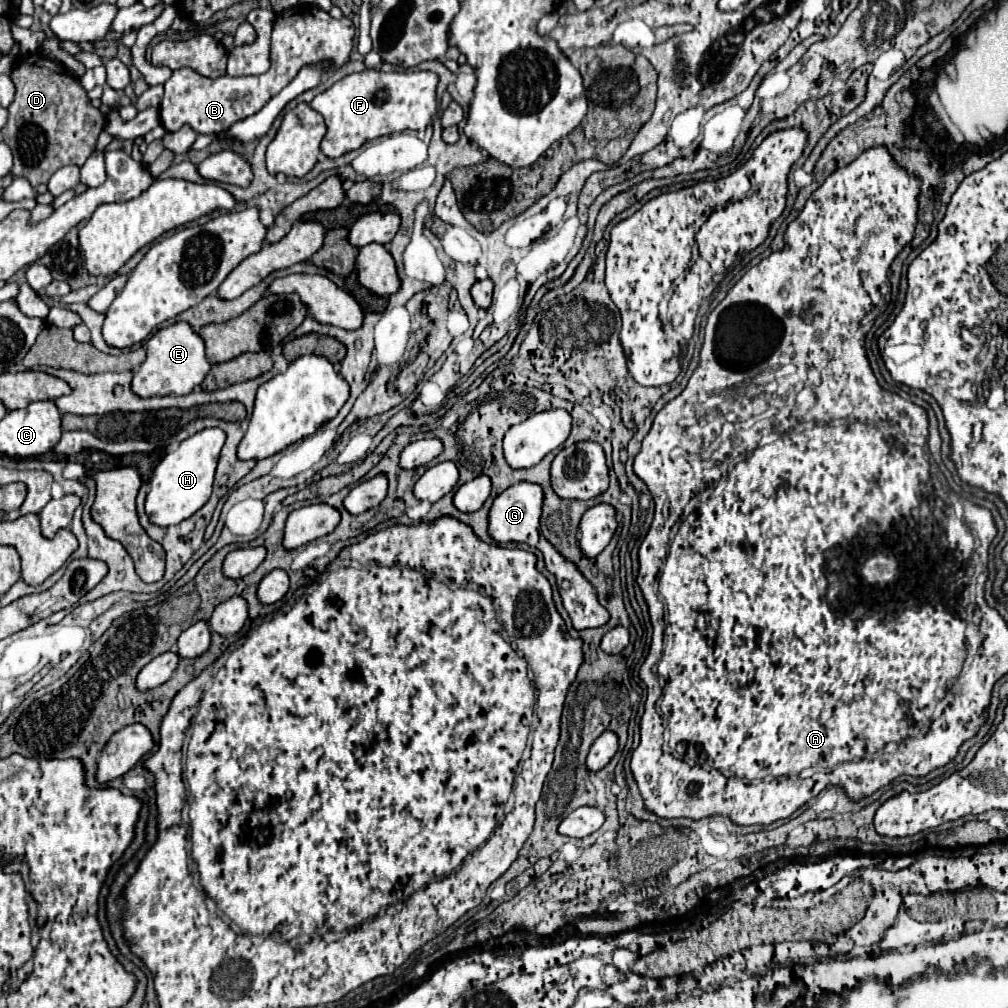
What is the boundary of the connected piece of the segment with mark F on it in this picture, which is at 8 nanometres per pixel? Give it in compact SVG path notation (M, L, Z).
M364 70L346 76L310 102L310 106L324 116L328 126L320 150L328 158L338 158L350 150L358 150L368 140L392 132L424 130L438 110L436 86L438 76L434 72Z

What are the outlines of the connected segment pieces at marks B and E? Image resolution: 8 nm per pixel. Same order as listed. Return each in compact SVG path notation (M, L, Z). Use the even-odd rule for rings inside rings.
M296 4L290 10L284 10L280 16L276 16L276 24L272 28L272 46L270 46L270 70L260 74L260 76L242 76L242 78L230 78L230 76L220 76L220 78L204 78L196 74L190 68L180 68L174 70L172 78L164 84L164 98L160 104L160 122L168 132L178 132L184 124L190 124L198 134L220 134L226 132L234 122L244 120L244 116L256 114L274 94L278 94L284 86L288 86L296 74L300 72L302 66L314 66L324 60L332 60L330 70L338 70L342 64L350 60L352 52L352 40L354 40L354 24L350 18L340 18L334 20L328 12L320 10L314 4Z
M176 322L168 328L158 330L148 342L146 342L146 360L134 372L132 380L132 390L142 396L164 396L164 394L174 394L174 396L184 396L190 394L202 380L206 378L210 370L210 362L204 352L204 340L200 338L198 332L192 330L188 322Z

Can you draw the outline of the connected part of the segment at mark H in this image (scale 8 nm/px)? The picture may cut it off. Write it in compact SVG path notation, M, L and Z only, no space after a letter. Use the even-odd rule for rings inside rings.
M206 428L186 438L178 450L170 452L154 470L150 478L150 492L146 496L146 514L156 526L172 526L198 512L212 494L214 472L226 434L220 428Z

